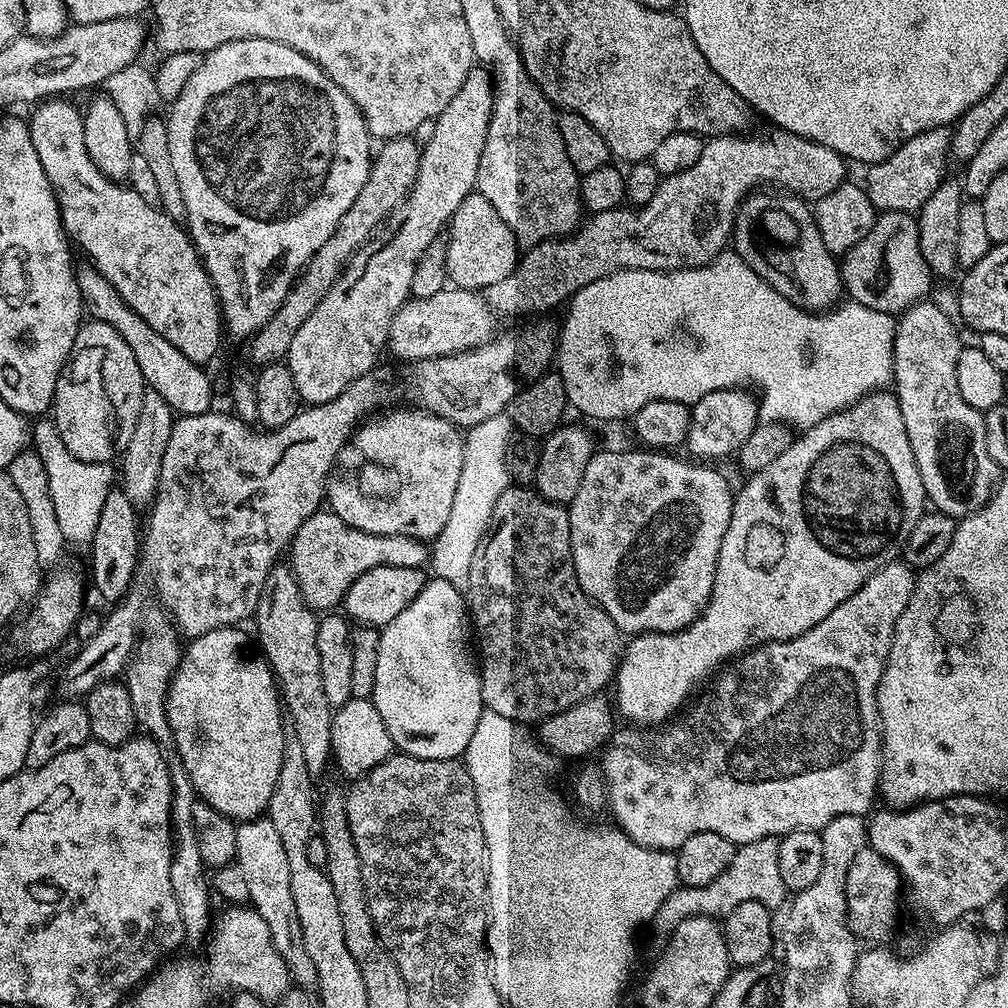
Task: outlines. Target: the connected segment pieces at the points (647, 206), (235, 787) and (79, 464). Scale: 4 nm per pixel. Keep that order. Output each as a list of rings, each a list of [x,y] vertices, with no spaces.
[[[771,131],[765,136],[729,134],[711,137],[705,143],[698,162],[694,162],[690,170],[663,177],[658,190],[654,190],[654,198],[650,198],[645,204],[591,213],[588,219],[592,220],[585,219],[575,232],[557,236],[555,240],[543,240],[541,244],[527,249],[517,259],[516,269],[506,274],[502,282],[494,282],[494,286],[483,289],[485,302],[501,317],[528,316],[531,312],[548,314],[551,308],[571,301],[572,295],[582,290],[582,286],[590,286],[590,282],[598,282],[598,278],[606,278],[618,270],[641,268],[655,272],[676,272],[680,268],[697,268],[709,264],[725,251],[732,234],[732,223],[736,221],[736,211],[744,197],[761,186],[775,186],[805,202],[815,202],[826,198],[826,194],[838,190],[838,186],[846,182],[847,176],[844,175],[847,174],[849,165],[844,157],[830,150],[830,146],[822,146],[793,132]]]
[[[240,626],[219,628],[218,630],[210,630],[210,634],[191,637],[183,649],[180,664],[176,668],[175,674],[172,675],[172,681],[168,687],[168,721],[172,731],[171,743],[176,744],[176,752],[180,755],[177,756],[178,762],[186,770],[186,774],[190,774],[190,782],[194,786],[197,797],[203,803],[208,804],[214,810],[218,810],[223,816],[228,816],[234,822],[255,820],[267,813],[270,794],[274,794],[274,785],[278,782],[278,770],[282,770],[284,726],[286,723],[276,678],[272,675],[272,667],[268,665],[267,660],[254,647],[250,636],[250,641],[248,641],[248,636],[242,629],[243,627]]]
[[[63,446],[55,447],[39,449],[42,466],[46,466],[46,482],[50,482],[50,498],[54,501],[54,514],[58,517],[58,526],[62,526],[62,534],[69,545],[87,545],[98,526],[98,514],[102,514],[102,502],[106,502],[106,494],[114,486],[113,465],[111,463],[84,462],[82,458],[76,458],[70,450]]]

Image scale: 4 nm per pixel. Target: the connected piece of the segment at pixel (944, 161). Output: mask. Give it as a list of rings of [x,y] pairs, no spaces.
[[[947,127],[931,128],[914,138],[910,138],[890,158],[871,165],[867,169],[868,177],[862,180],[862,187],[867,192],[872,205],[880,212],[919,213],[920,207],[938,190],[946,178],[944,172],[950,165],[952,134]]]

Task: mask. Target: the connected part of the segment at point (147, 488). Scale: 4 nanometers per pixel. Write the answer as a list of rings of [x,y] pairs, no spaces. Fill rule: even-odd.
[[[145,387],[142,394],[142,406],[138,406],[138,422],[134,422],[134,434],[130,434],[130,442],[124,447],[124,493],[137,510],[152,507],[158,478],[162,474],[162,458],[166,455],[166,446],[170,442],[170,430],[176,424],[178,416],[166,399],[152,388]]]

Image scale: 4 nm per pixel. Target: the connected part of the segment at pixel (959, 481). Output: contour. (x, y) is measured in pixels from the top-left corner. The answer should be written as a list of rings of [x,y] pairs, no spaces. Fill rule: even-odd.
[[[925,298],[912,304],[906,311],[899,313],[896,320],[896,333],[892,339],[892,378],[894,381],[894,395],[898,406],[902,410],[902,422],[906,422],[906,438],[910,438],[910,450],[914,450],[914,458],[918,462],[918,470],[922,474],[922,486],[924,487],[925,497],[930,501],[931,507],[937,512],[944,512],[947,516],[963,518],[974,514],[983,504],[987,504],[988,499],[996,490],[996,485],[1001,479],[1001,469],[997,468],[996,463],[990,458],[990,453],[986,450],[986,426],[984,425],[984,414],[974,410],[962,398],[958,390],[958,354],[962,347],[960,332],[956,329],[956,324],[939,308],[936,304],[931,304],[931,299]]]

